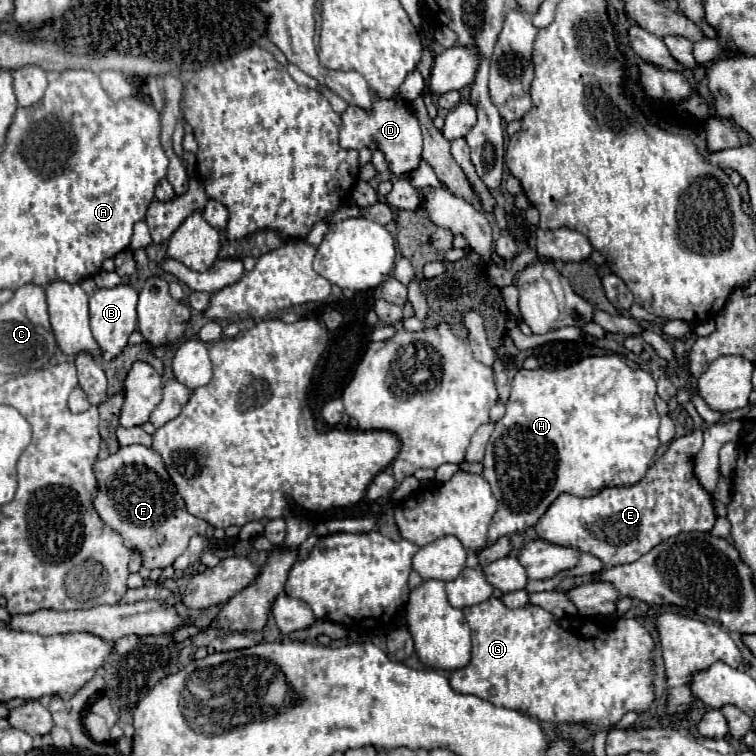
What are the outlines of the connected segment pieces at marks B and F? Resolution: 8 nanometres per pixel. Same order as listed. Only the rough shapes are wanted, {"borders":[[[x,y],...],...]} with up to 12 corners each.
{"borders":[[[134,285],[96,289],[90,327],[114,359],[138,323]],[[142,445],[94,463],[96,513],[172,565],[208,523],[184,509],[164,461]]]}

